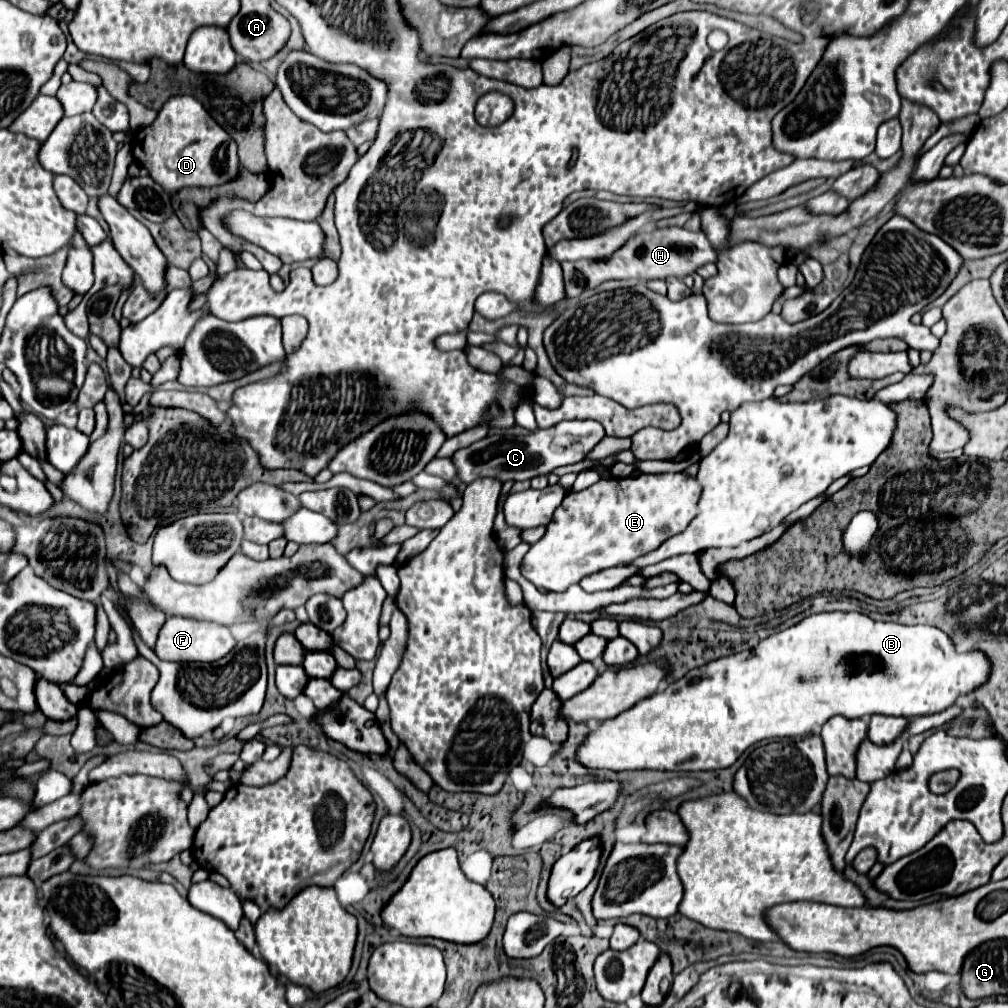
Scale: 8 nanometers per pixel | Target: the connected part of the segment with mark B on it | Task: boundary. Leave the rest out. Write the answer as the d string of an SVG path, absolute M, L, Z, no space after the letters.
M860 612L812 614L796 626L768 636L756 648L718 658L690 670L680 680L656 692L620 716L606 720L588 734L578 748L578 762L588 768L608 770L718 770L732 766L738 756L764 738L806 736L814 728L840 714L860 718L864 714L888 716L930 716L948 710L956 698L972 694L986 682L992 664L980 650L958 652L954 640L936 626L906 626L878 622Z

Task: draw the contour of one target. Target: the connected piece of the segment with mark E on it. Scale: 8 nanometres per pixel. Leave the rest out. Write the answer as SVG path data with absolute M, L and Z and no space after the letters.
M684 472L676 474L640 474L638 478L612 478L600 480L582 492L570 492L560 508L554 512L554 520L546 526L544 538L540 538L522 560L520 572L540 590L564 592L570 584L580 582L580 578L630 562L648 550L658 548L666 538L682 532L688 522L696 516L696 502L700 498L700 484Z

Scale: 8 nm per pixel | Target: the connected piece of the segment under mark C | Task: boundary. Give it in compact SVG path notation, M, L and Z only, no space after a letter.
M570 420L560 422L546 430L534 430L526 436L508 434L488 434L486 438L474 442L468 448L458 450L452 462L458 470L458 480L470 484L476 478L498 476L498 480L530 480L534 476L546 476L554 468L564 464L580 462L600 440L604 438L604 428L596 420Z

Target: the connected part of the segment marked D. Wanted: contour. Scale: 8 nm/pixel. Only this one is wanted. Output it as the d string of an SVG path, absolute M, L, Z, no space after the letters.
M192 96L170 98L158 112L158 118L134 134L132 156L148 170L148 176L170 194L176 194L176 190L182 190L184 186L220 186L240 176L236 142L228 138Z

